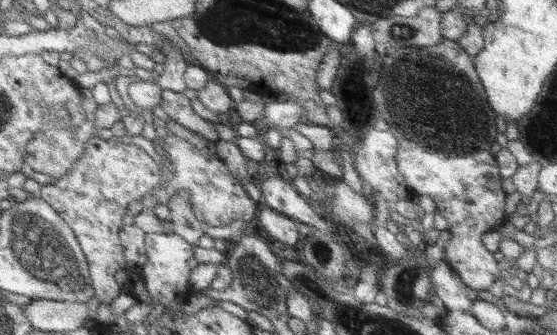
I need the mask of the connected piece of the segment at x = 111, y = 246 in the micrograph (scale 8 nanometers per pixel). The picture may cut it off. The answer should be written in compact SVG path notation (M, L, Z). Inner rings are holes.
M94 134L87 142L87 153L75 163L73 171L55 185L43 186L38 193L59 210L77 233L90 261L94 288L101 304L111 305L124 289L117 280L117 273L128 266L122 228L125 215L129 215L129 203L152 194L163 179L160 163L140 146L128 139L108 140Z

